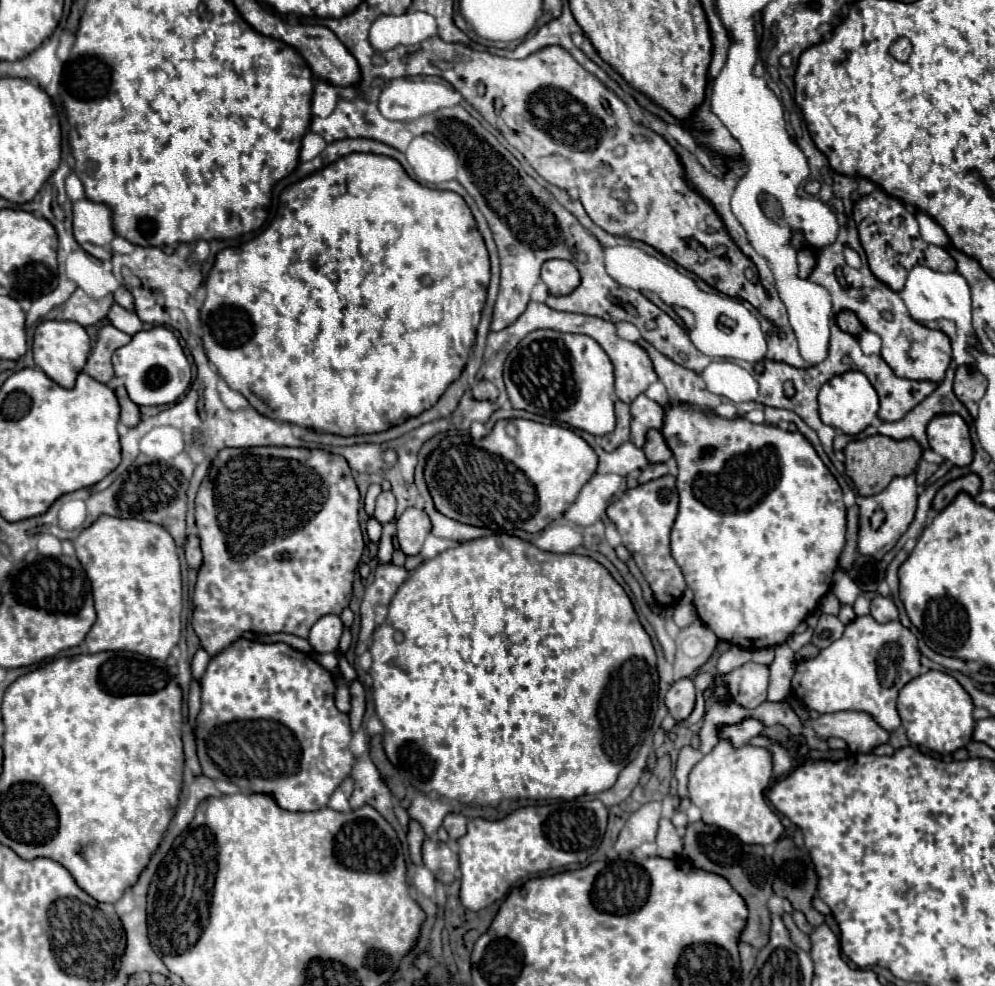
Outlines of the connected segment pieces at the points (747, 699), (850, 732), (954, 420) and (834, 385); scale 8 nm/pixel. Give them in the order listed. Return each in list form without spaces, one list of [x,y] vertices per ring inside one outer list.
[[[746,663],[726,675],[716,675],[714,685],[724,685],[730,691],[730,701],[746,707],[756,709],[766,699],[766,689],[770,681],[770,667],[760,663]]]
[[[840,711],[830,715],[820,715],[818,719],[810,721],[814,731],[822,737],[840,737],[848,743],[852,753],[868,753],[874,745],[888,743],[890,733],[880,727],[872,715],[862,711]]]
[[[942,413],[928,423],[930,447],[950,461],[952,465],[964,467],[972,463],[972,441],[964,419],[956,413]]]
[[[846,371],[824,383],[818,393],[818,403],[820,403],[820,419],[846,435],[858,435],[862,429],[866,429],[870,423],[876,421],[878,413],[878,395],[870,385],[868,377],[862,375],[860,371]]]

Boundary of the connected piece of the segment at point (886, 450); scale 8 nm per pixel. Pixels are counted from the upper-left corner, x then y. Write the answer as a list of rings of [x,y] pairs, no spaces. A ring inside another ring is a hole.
[[[872,435],[860,441],[850,441],[844,447],[846,455],[846,473],[852,477],[852,481],[858,487],[860,495],[876,495],[886,485],[900,475],[910,475],[916,471],[920,459],[922,459],[922,447],[914,439],[890,439],[886,435]]]

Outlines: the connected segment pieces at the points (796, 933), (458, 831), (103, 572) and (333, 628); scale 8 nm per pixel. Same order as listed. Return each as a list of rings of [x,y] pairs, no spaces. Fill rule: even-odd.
[[[784,913],[784,923],[786,923],[786,927],[788,927],[790,935],[792,935],[792,941],[794,941],[798,947],[802,947],[804,951],[810,951],[810,937],[808,937],[806,933],[802,933],[802,931],[796,927],[792,915]]]
[[[450,813],[446,815],[444,823],[442,823],[450,835],[450,841],[456,841],[458,837],[462,837],[466,833],[466,817],[460,813]]]
[[[100,515],[88,529],[80,533],[74,541],[76,557],[86,569],[86,575],[92,583],[96,623],[86,635],[86,645],[90,653],[100,651],[132,651],[146,655],[150,659],[166,661],[170,651],[180,641],[180,613],[182,613],[182,577],[180,577],[180,559],[178,547],[172,535],[156,523],[142,519],[120,519],[110,515]]]
[[[324,615],[310,629],[308,641],[310,641],[312,649],[318,653],[334,653],[340,643],[342,629],[344,629],[344,625],[338,615]]]

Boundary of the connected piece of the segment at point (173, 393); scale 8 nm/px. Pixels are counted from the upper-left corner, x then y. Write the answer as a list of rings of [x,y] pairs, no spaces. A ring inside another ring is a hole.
[[[152,327],[136,333],[132,341],[112,355],[116,377],[124,379],[124,387],[136,405],[168,405],[174,403],[190,385],[190,365],[176,339],[164,327]]]

